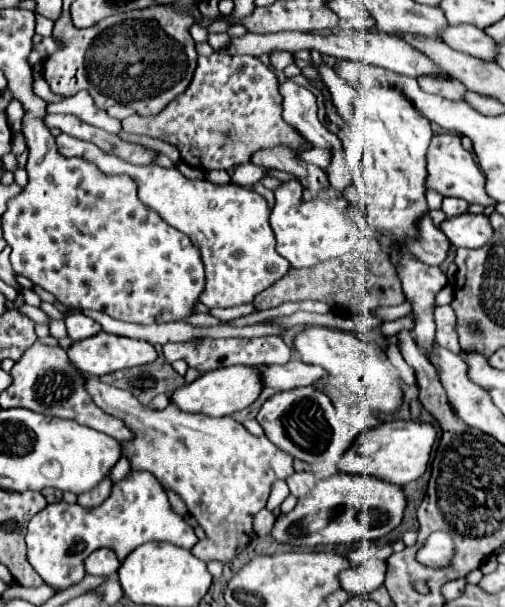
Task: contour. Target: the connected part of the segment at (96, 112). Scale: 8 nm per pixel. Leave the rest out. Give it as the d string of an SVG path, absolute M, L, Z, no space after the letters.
M81 91L73 97L67 97L59 103L48 103L46 106L47 113L57 114L57 113L73 113L75 117L79 117L81 121L85 123L91 123L95 127L101 127L109 133L115 133L119 135L122 130L121 123L113 117L109 117L105 111L97 109L93 105L93 99L89 97L87 91Z

